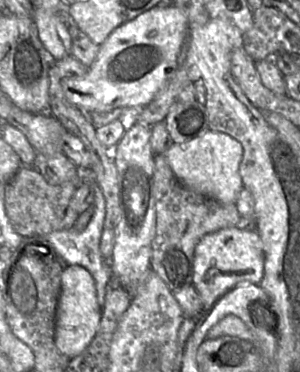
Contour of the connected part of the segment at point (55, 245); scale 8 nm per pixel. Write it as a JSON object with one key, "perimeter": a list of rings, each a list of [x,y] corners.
{"perimeter":[[[83,178],[82,181],[89,181],[93,189],[93,213],[87,225],[82,230],[72,227],[67,230],[52,231],[44,239],[52,247],[64,265],[81,265],[89,271],[95,283],[98,303],[102,307],[105,299],[106,286],[111,277],[110,260],[106,260],[100,251],[100,240],[106,214],[106,202],[102,190],[97,183],[87,178]]]}

